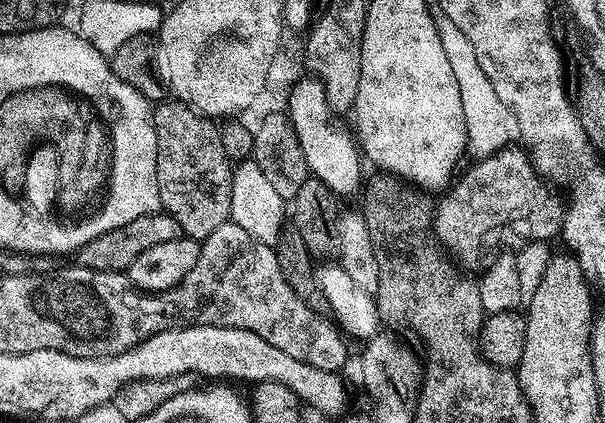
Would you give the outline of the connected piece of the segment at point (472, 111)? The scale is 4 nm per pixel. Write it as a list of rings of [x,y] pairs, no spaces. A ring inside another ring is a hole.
[[[444,20],[443,41],[445,47],[445,61],[449,61],[449,69],[453,69],[453,77],[457,77],[457,89],[461,89],[461,109],[463,110],[463,130],[465,132],[465,151],[472,160],[478,161],[489,157],[502,150],[504,147],[512,146],[519,139],[517,129],[517,117],[493,93],[493,85],[489,77],[481,69],[477,62],[477,53],[473,50],[473,44],[466,39],[465,33],[453,25],[453,21]]]

